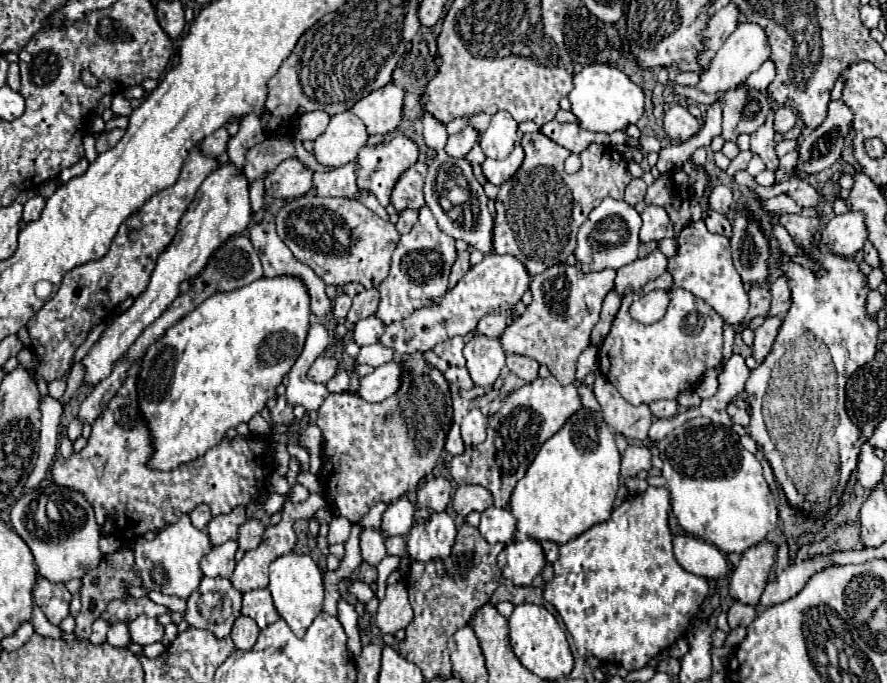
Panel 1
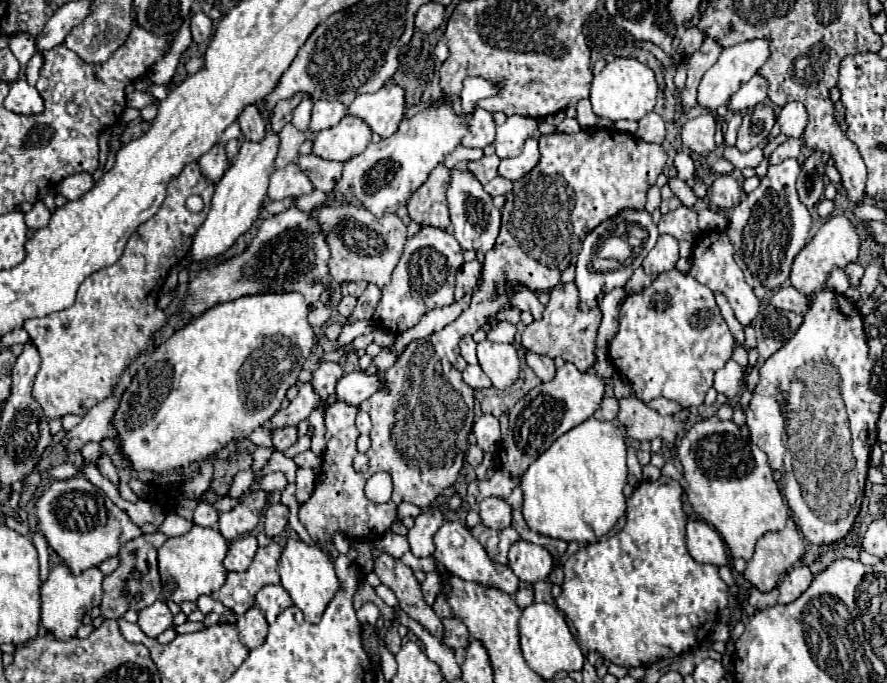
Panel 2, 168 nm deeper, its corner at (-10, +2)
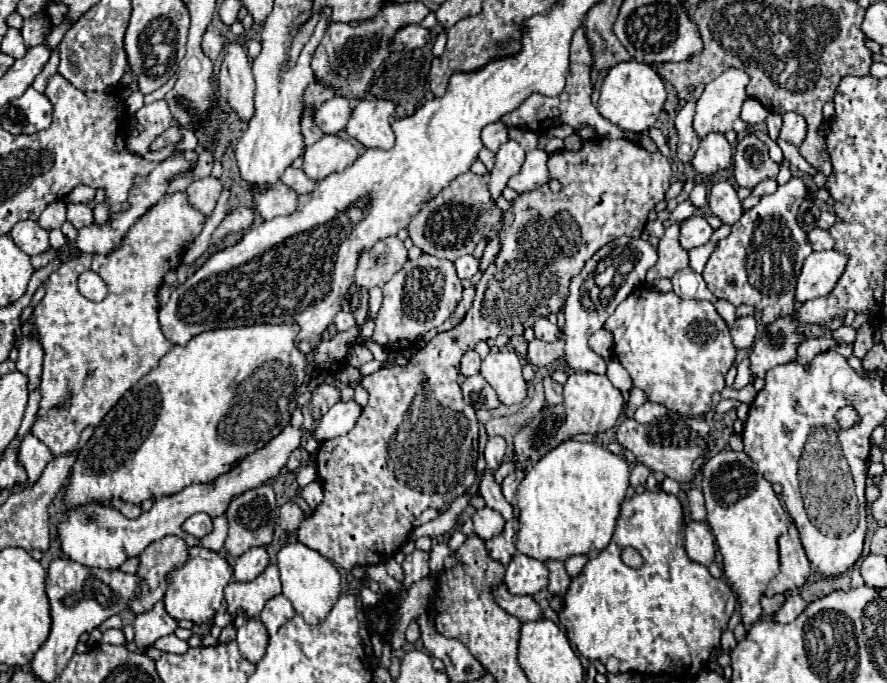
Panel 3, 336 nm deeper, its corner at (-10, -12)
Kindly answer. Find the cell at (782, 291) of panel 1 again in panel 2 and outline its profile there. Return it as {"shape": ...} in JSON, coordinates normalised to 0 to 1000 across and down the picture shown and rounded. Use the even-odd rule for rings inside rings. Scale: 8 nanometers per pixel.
{"shape":[[[939,316],[919,340],[919,346],[914,348],[914,357],[910,354],[910,360],[899,372],[899,378],[894,384],[894,392],[892,392],[890,410],[901,428],[917,430],[919,425],[930,419],[935,401],[941,392],[950,392],[957,384],[966,384],[968,363],[971,363],[971,351],[964,340],[964,328],[953,316]]]}

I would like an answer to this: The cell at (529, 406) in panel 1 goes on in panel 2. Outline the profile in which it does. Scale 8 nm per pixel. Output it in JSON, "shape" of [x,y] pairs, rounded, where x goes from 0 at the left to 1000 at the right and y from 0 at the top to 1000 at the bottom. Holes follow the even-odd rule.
{"shape":[[[635,533],[628,539],[623,556],[612,559],[599,571],[590,586],[585,586],[574,603],[574,635],[563,659],[563,682],[587,700],[596,679],[617,659],[632,635],[648,627],[669,609],[678,597],[682,580],[682,559],[671,545],[655,545],[648,533]]]}

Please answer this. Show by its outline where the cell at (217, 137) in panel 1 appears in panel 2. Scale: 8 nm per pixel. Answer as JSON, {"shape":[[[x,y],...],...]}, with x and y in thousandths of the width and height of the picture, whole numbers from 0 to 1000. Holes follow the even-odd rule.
{"shape":[[[242,211],[233,225],[227,228],[227,234],[222,234],[222,240],[224,240],[227,255],[233,264],[238,264],[240,269],[245,269],[251,261],[256,243],[258,243],[256,240],[256,228],[254,228],[254,214]]]}

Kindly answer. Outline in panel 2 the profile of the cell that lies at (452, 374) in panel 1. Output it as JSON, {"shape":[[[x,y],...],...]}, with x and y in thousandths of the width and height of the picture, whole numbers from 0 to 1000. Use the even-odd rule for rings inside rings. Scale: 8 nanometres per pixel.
{"shape":[[[526,536],[522,542],[522,556],[524,562],[529,562],[536,571],[545,571],[545,568],[554,568],[554,556],[551,551],[542,542],[542,536]]]}

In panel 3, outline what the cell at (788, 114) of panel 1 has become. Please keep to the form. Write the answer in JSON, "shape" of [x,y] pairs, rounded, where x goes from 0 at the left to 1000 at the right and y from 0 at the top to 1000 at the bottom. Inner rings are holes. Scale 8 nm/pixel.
{"shape":[[[887,164],[883,170],[883,184],[880,184],[878,202],[887,205],[887,208],[892,208],[894,214],[901,217],[903,208],[908,205],[908,196],[910,196],[910,182],[908,182],[905,170],[901,170],[896,164]]]}

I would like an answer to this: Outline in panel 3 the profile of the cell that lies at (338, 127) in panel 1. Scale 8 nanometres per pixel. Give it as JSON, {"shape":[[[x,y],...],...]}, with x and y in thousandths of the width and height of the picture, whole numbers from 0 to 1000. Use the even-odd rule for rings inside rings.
{"shape":[[[364,199],[342,225],[342,249],[353,264],[364,264],[375,252],[384,252],[402,234],[402,217],[382,199]]]}

